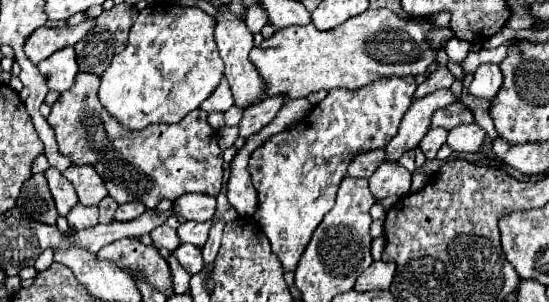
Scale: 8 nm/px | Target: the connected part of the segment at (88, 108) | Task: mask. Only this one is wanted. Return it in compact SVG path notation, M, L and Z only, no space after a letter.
M79 73L71 89L59 95L59 99L51 107L51 115L47 117L49 125L55 131L55 139L59 143L59 153L67 155L75 165L91 165L105 179L107 193L117 203L129 203L131 199L139 199L147 205L147 209L155 209L163 199L177 199L185 193L203 193L217 195L223 185L223 149L217 143L217 131L207 123L209 113L203 109L191 111L181 123L153 123L141 131L127 131L121 127L107 109L99 103L97 97L99 77L93 73Z

